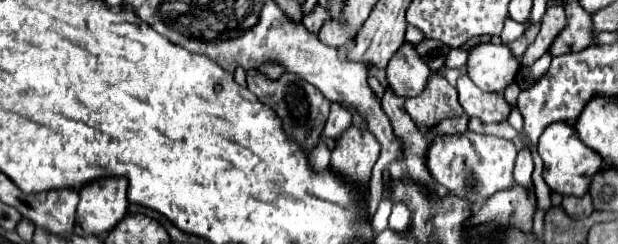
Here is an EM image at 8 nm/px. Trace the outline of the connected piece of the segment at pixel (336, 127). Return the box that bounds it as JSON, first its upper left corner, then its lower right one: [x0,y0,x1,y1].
[324,102,350,138]

